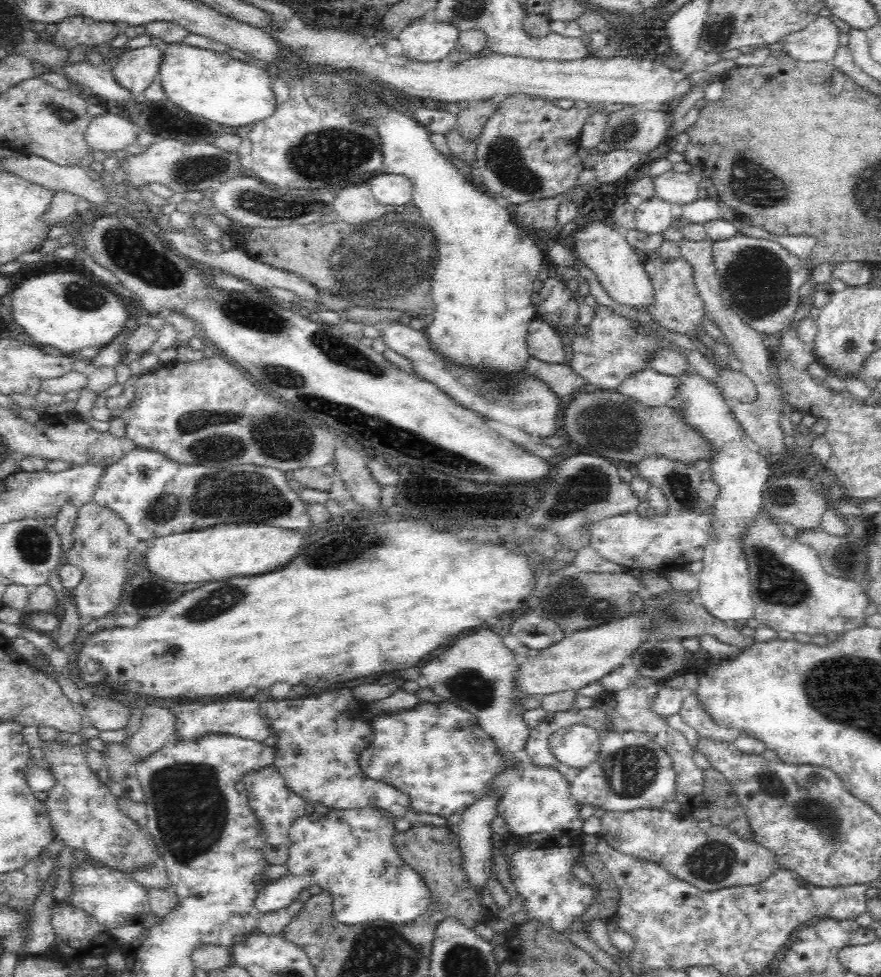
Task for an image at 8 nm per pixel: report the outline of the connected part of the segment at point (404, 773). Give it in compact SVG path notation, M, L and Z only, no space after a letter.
M420 701L416 710L384 714L371 718L374 729L372 744L360 755L359 765L368 778L391 784L410 797L410 807L417 814L434 814L448 818L458 810L466 810L491 788L491 780L502 773L500 751L492 739L480 729L476 718L466 710L442 701L439 704Z

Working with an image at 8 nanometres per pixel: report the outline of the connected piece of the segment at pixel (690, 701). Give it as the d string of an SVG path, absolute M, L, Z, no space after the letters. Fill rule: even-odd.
M682 690L683 700L679 711L679 716L684 719L684 722L688 723L688 726L692 726L694 730L697 730L700 737L723 742L733 742L738 736L740 731L731 728L720 727L712 721L710 717L699 704L696 695L692 691Z

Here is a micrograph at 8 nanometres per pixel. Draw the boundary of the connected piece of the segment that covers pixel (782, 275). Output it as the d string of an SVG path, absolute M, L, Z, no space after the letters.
M739 233L712 245L711 262L719 278L722 301L750 328L779 337L792 325L802 300L798 290L810 276L811 267L792 256L779 241Z

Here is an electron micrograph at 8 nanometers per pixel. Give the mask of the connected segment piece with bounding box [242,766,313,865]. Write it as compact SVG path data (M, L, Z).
M274 766L264 767L248 773L243 776L242 781L245 784L244 795L247 797L248 805L250 805L252 813L258 819L260 827L262 827L264 842L262 842L261 852L264 861L270 865L286 864L289 856L288 828L296 818L312 812L312 806L306 803L306 799L303 799L287 787L284 779Z

